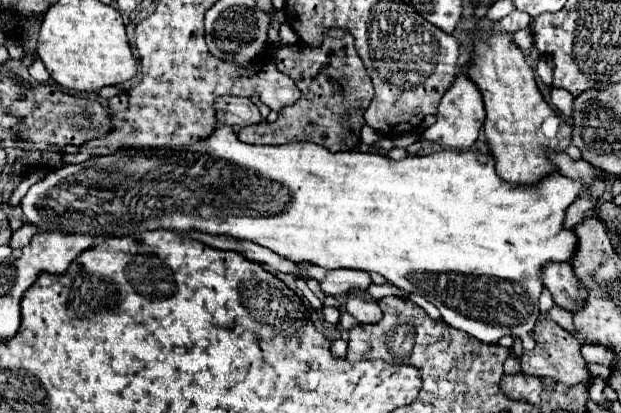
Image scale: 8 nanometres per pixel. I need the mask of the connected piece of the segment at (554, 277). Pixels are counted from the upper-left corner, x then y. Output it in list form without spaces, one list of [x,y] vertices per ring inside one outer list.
[[[548,263],[542,269],[544,287],[552,293],[552,299],[558,307],[566,311],[576,311],[582,303],[586,303],[586,289],[580,287],[574,271],[566,263]]]

